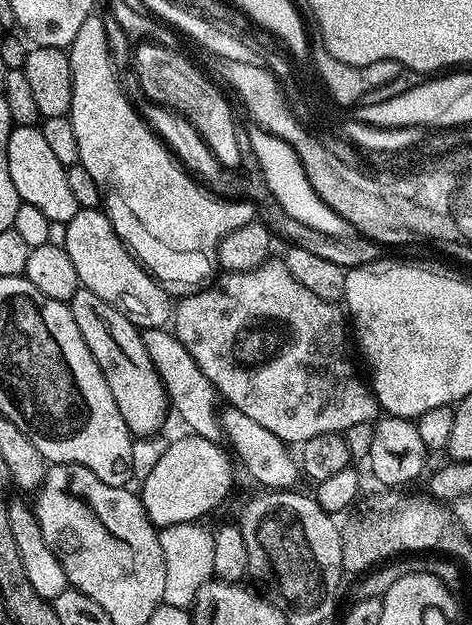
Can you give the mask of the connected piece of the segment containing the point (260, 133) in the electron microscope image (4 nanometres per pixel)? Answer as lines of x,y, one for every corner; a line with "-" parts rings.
249,123
247,130
244,130
247,147
250,148
258,162
260,168
259,175
269,188
269,191
276,196
277,202
288,216
294,220
299,220
300,224
306,224
318,232
325,235
332,235
334,238
354,239
358,236
354,225
348,220
344,220
338,213
333,212
332,208
324,204
317,196
311,184
308,183
303,165
300,164
299,157
291,146
284,140
280,140
276,135
269,133
259,126
258,123

